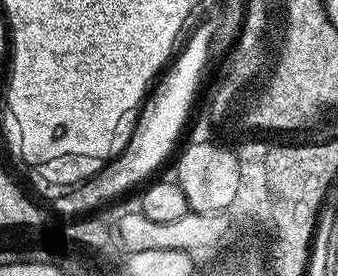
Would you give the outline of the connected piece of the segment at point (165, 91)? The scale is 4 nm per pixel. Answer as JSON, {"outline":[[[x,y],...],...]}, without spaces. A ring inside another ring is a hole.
{"outline":[[[204,24],[192,32],[188,41],[183,41],[182,47],[175,53],[174,59],[167,65],[166,71],[155,81],[150,95],[138,109],[135,117],[136,125],[120,150],[120,156],[105,166],[101,176],[87,186],[82,186],[68,196],[54,200],[54,206],[66,218],[80,218],[92,214],[95,208],[103,206],[107,200],[120,196],[131,190],[135,184],[143,185],[151,172],[156,172],[164,164],[164,159],[176,148],[180,140],[180,131],[192,112],[192,103],[196,100],[196,91],[200,88],[200,79],[204,76],[204,67],[208,64],[208,51],[212,48],[212,36],[217,35],[217,27]],[[145,179],[145,180],[144,180]],[[144,180],[144,181],[143,181]],[[84,212],[84,213],[83,213]]]}

